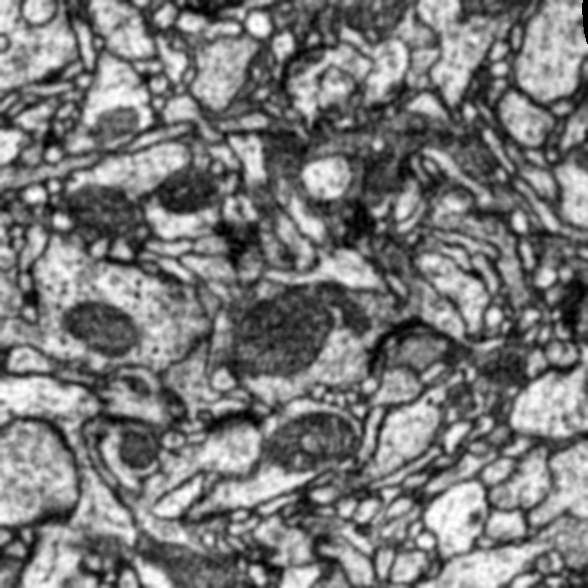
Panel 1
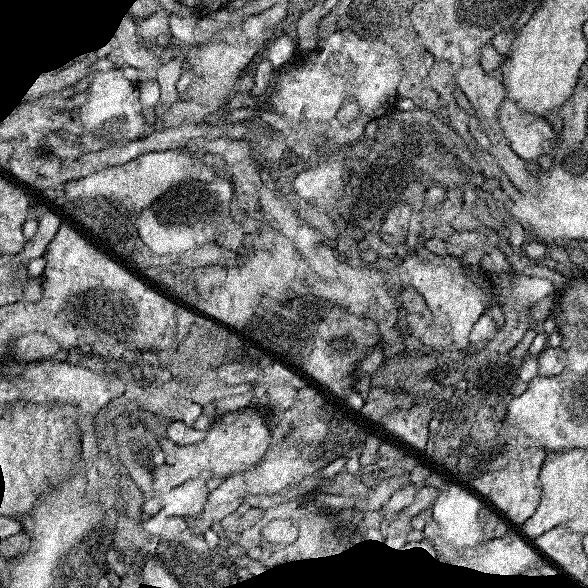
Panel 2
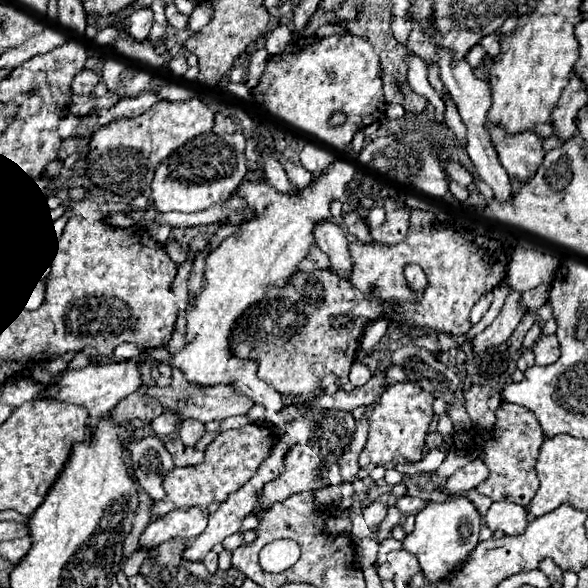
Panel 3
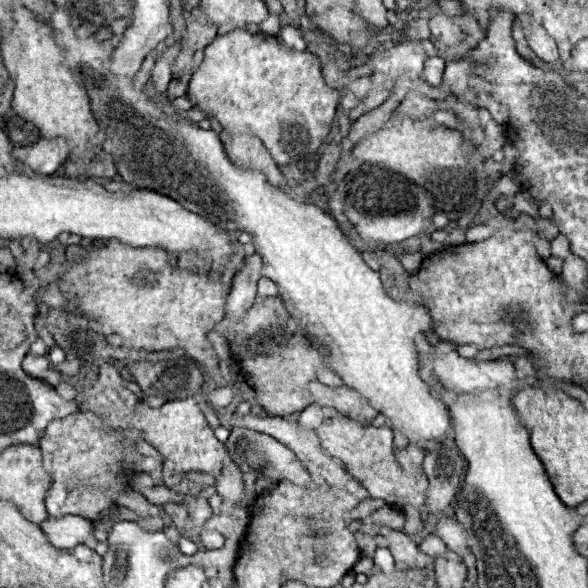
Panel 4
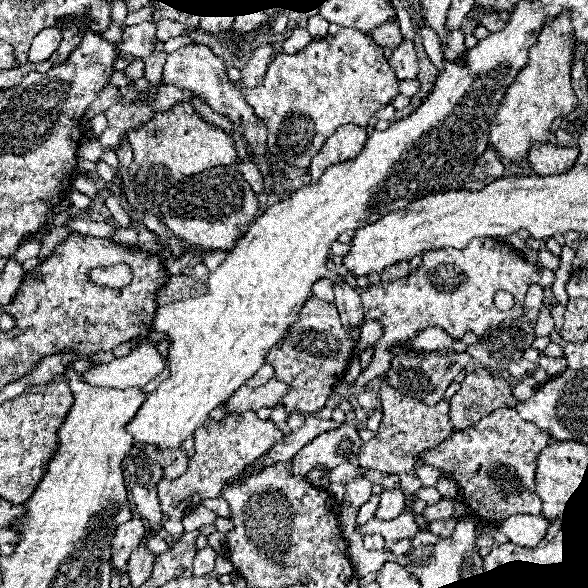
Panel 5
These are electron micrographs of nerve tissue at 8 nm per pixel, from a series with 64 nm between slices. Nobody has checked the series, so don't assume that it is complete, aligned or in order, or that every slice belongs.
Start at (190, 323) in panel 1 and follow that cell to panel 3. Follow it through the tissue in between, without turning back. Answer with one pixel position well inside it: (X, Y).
(102, 293)

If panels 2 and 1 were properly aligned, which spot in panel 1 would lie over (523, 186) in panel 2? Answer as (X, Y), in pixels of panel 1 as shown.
(529, 177)

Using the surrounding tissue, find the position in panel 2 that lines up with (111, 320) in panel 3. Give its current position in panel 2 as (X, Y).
(105, 318)

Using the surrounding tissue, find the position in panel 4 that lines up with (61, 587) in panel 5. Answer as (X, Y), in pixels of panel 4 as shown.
(526, 587)

